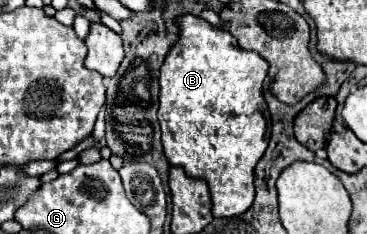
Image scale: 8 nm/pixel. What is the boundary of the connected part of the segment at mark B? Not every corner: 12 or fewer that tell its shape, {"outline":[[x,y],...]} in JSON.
{"outline":[[197,16],[159,76],[171,166],[255,198],[269,64]]}

